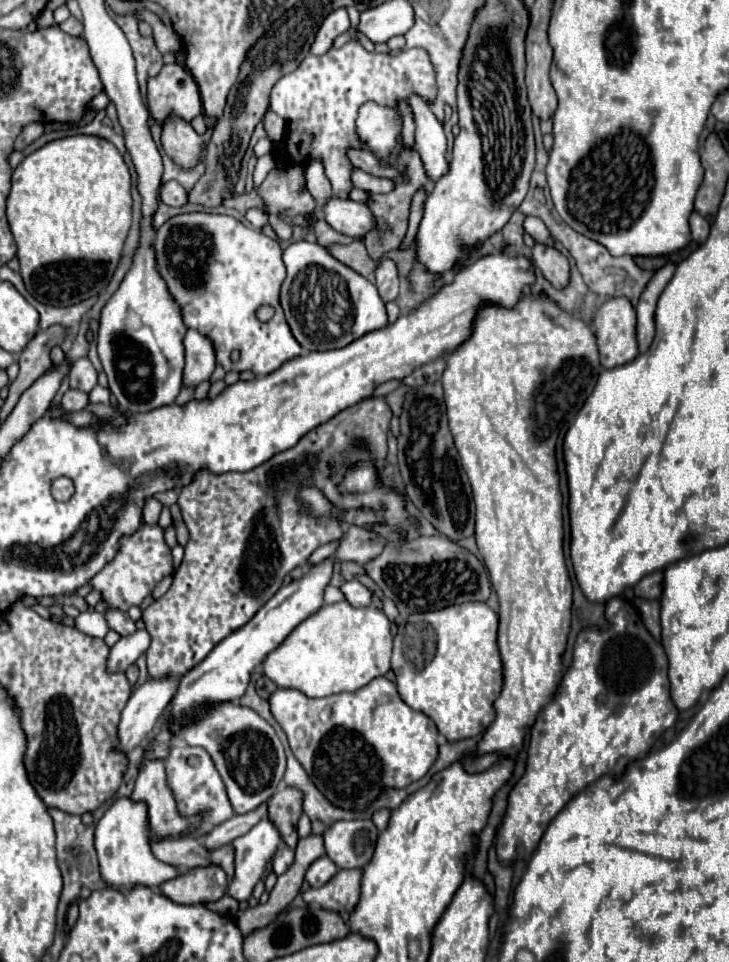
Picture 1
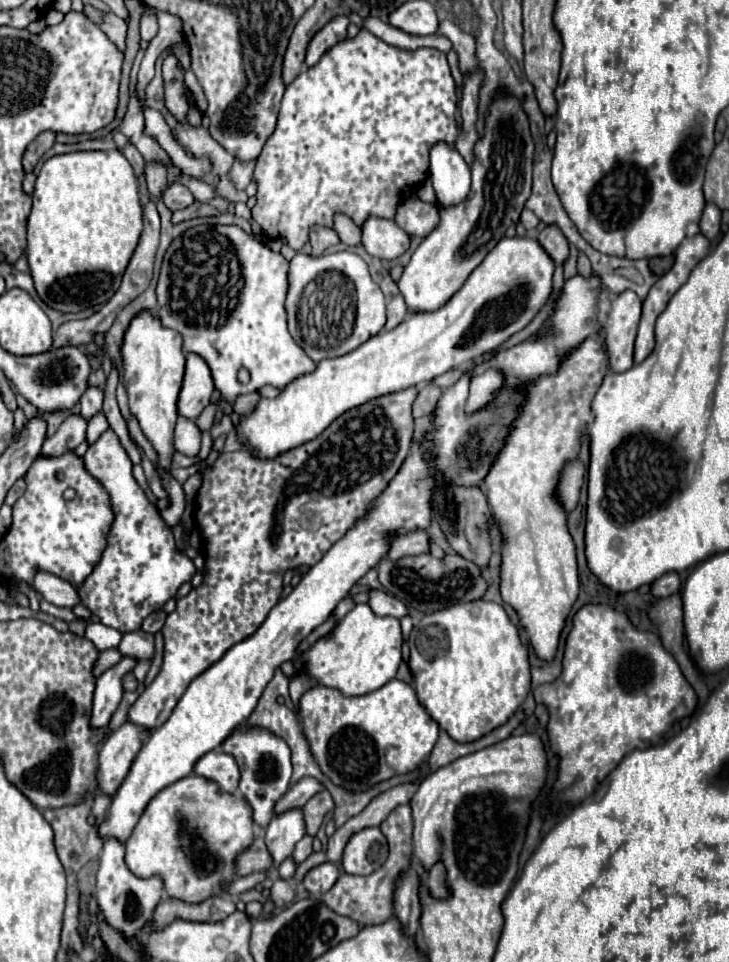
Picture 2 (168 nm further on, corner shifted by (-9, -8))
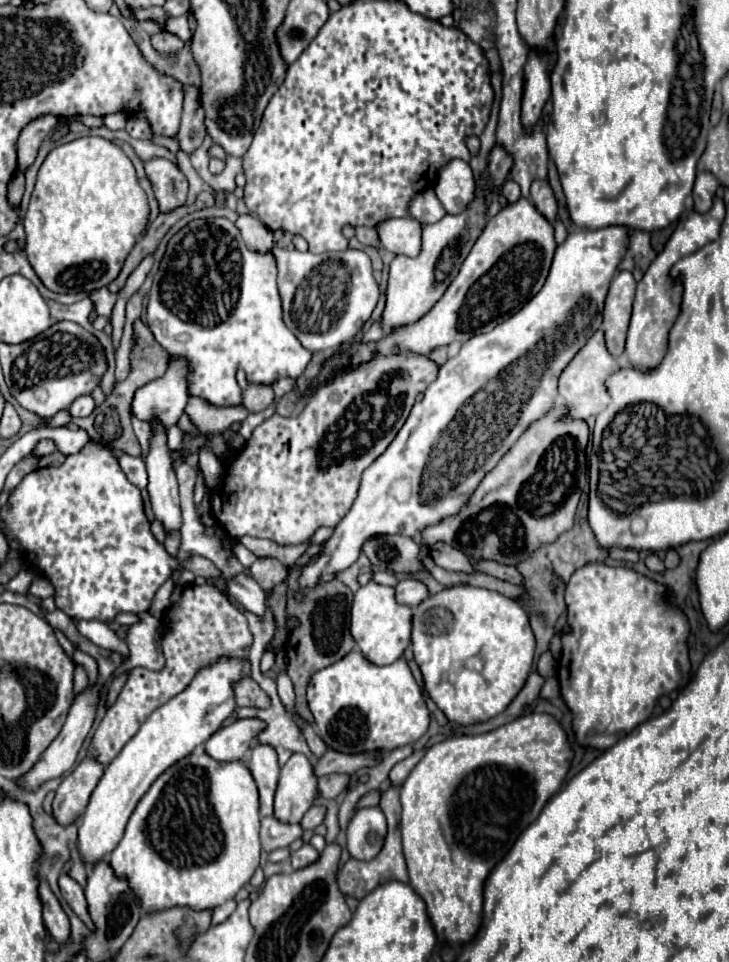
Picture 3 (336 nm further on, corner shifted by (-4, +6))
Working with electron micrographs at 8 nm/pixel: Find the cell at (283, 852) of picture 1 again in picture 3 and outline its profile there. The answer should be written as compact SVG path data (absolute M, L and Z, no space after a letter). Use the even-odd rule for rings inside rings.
M312 806L312 808L304 814L304 818L302 818L300 824L302 824L304 830L312 830L312 828L316 828L318 824L322 824L324 816L326 816L326 806Z

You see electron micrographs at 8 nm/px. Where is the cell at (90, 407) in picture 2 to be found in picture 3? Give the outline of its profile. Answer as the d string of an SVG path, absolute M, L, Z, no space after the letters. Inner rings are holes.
M80 396L72 406L70 406L70 416L90 416L94 412L94 400L92 396Z

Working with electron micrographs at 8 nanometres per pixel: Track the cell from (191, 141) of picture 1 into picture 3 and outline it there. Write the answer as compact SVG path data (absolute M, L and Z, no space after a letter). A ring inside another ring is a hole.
M166 30L154 34L150 40L152 40L152 46L158 52L174 52L174 50L180 50L184 46L184 42L178 36L174 36L174 34L166 32Z

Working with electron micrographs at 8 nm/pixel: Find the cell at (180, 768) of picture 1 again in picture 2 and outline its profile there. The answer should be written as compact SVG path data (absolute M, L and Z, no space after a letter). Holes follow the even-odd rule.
M211 750L205 756L201 756L193 768L197 776L203 776L207 780L217 782L221 792L235 794L237 792L237 782L239 782L239 770L233 760L233 756Z

